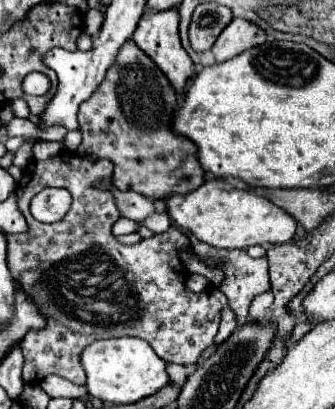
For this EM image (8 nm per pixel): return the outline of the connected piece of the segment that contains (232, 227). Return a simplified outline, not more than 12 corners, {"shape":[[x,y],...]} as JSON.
{"shape":[[210,179],[166,199],[170,219],[218,249],[290,243],[298,223]]}

